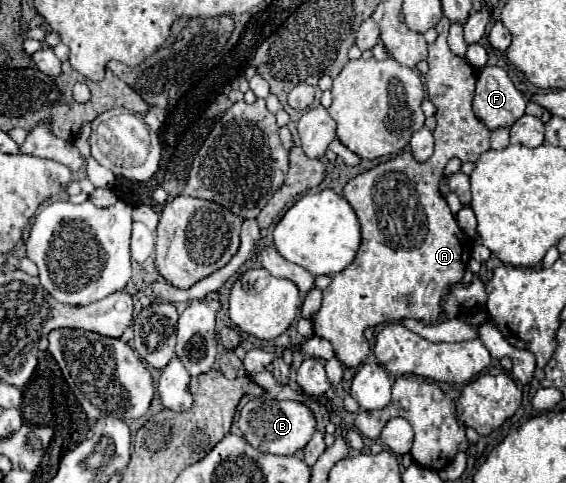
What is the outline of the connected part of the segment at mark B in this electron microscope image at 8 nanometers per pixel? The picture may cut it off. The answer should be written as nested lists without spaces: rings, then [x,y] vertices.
[[[254,398],[250,400],[242,410],[240,410],[240,418],[238,418],[238,426],[246,438],[246,442],[260,450],[260,452],[268,452],[268,454],[282,454],[282,456],[290,456],[300,452],[312,438],[314,434],[314,414],[306,404],[300,402],[292,402],[292,400],[260,400]]]

